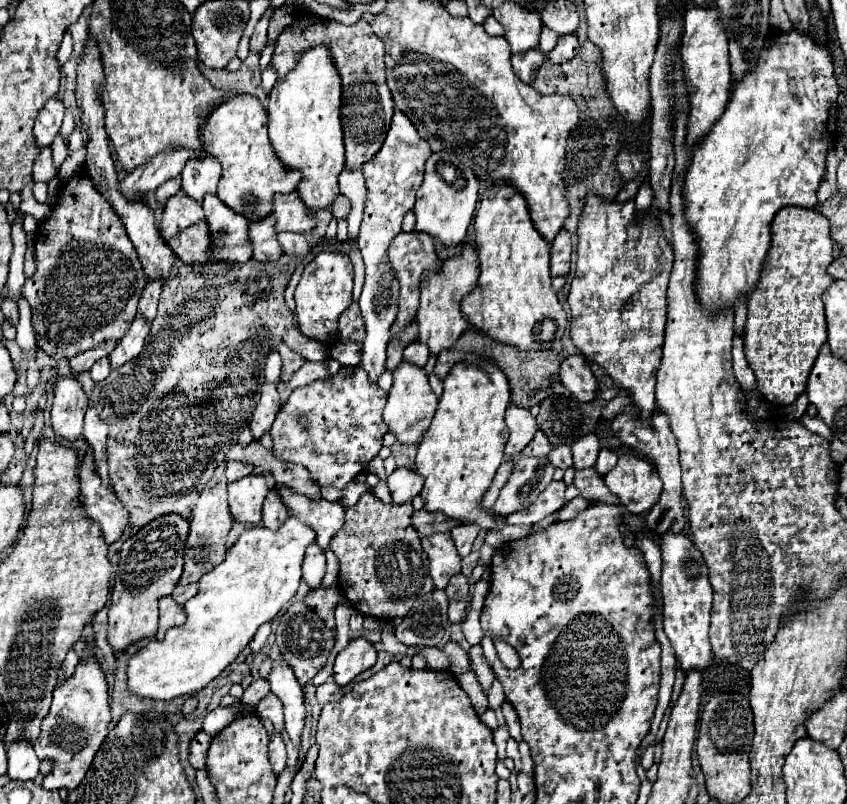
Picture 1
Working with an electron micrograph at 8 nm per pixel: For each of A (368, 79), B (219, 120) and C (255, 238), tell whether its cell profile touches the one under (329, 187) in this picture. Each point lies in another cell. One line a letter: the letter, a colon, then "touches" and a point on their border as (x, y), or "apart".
A: touches (340, 90)
B: touches (275, 152)
C: apart

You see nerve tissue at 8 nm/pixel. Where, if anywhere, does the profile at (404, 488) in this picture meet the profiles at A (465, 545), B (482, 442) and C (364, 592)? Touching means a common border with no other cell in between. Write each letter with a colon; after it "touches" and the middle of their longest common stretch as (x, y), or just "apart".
A: apart
B: touches (422, 479)
C: touches (401, 503)

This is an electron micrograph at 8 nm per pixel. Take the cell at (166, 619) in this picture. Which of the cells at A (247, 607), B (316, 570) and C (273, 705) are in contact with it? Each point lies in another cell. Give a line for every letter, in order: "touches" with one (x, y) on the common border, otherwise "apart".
A: touches (173, 626)
B: apart
C: apart

